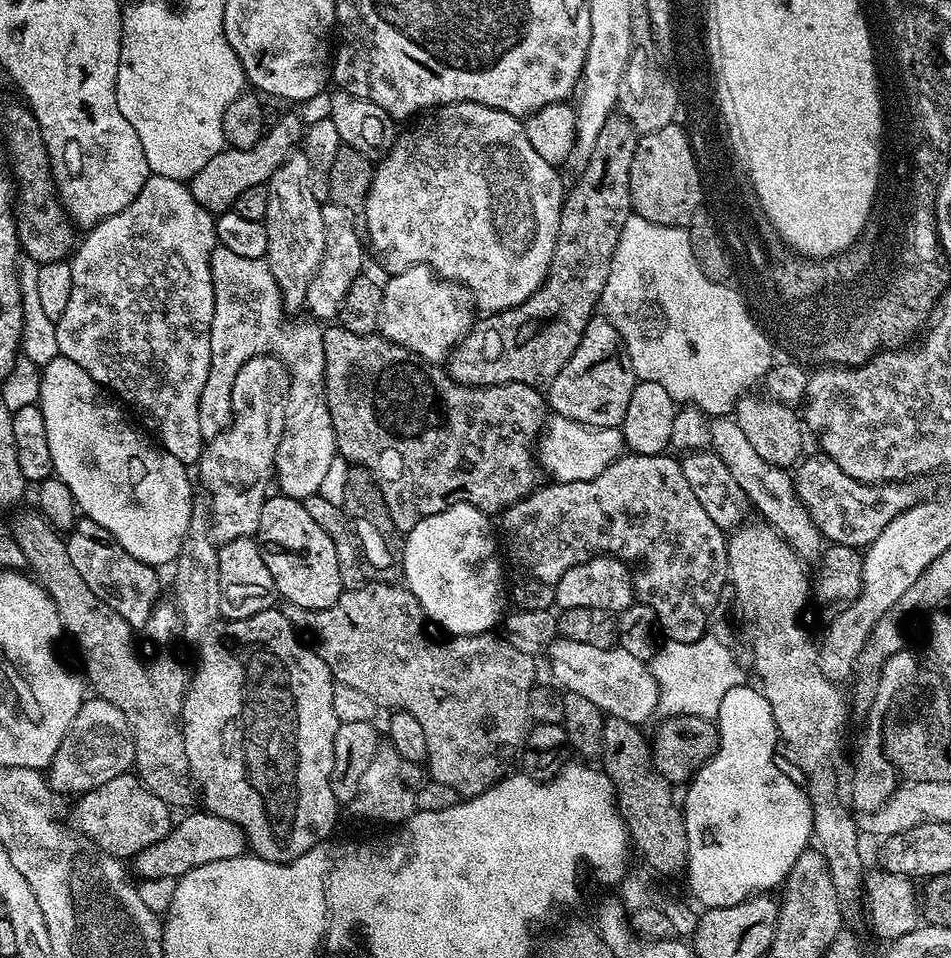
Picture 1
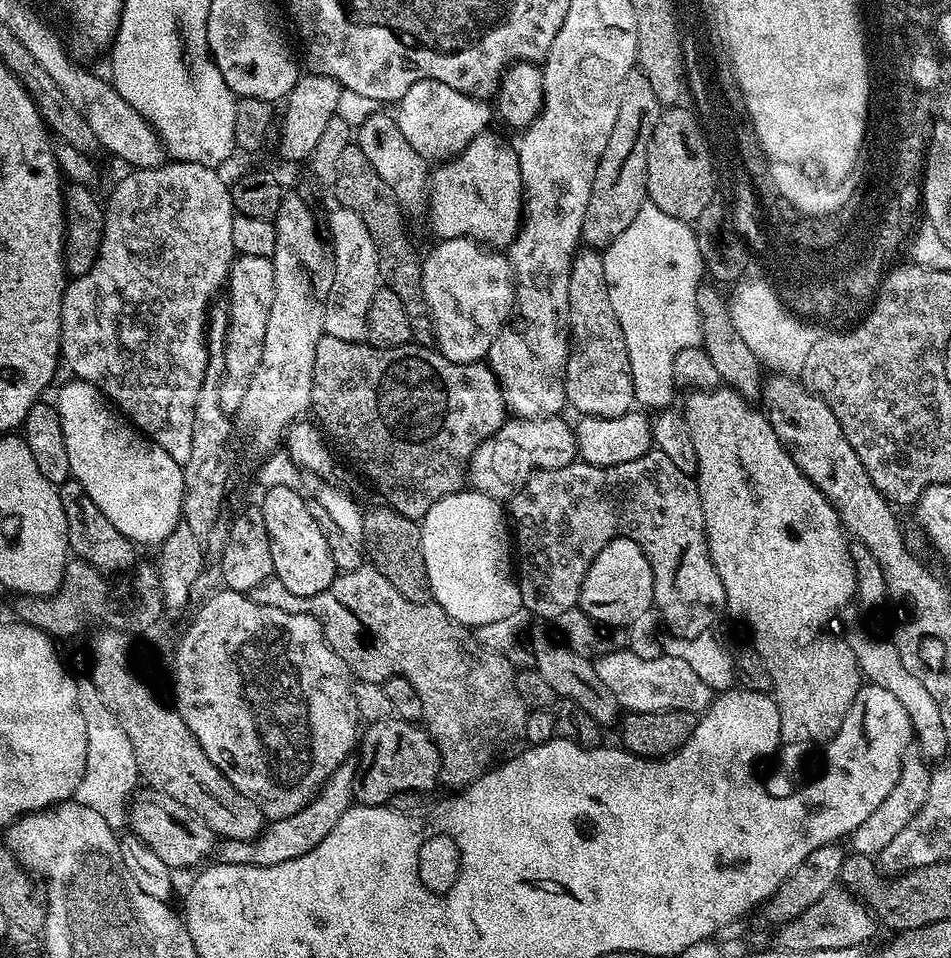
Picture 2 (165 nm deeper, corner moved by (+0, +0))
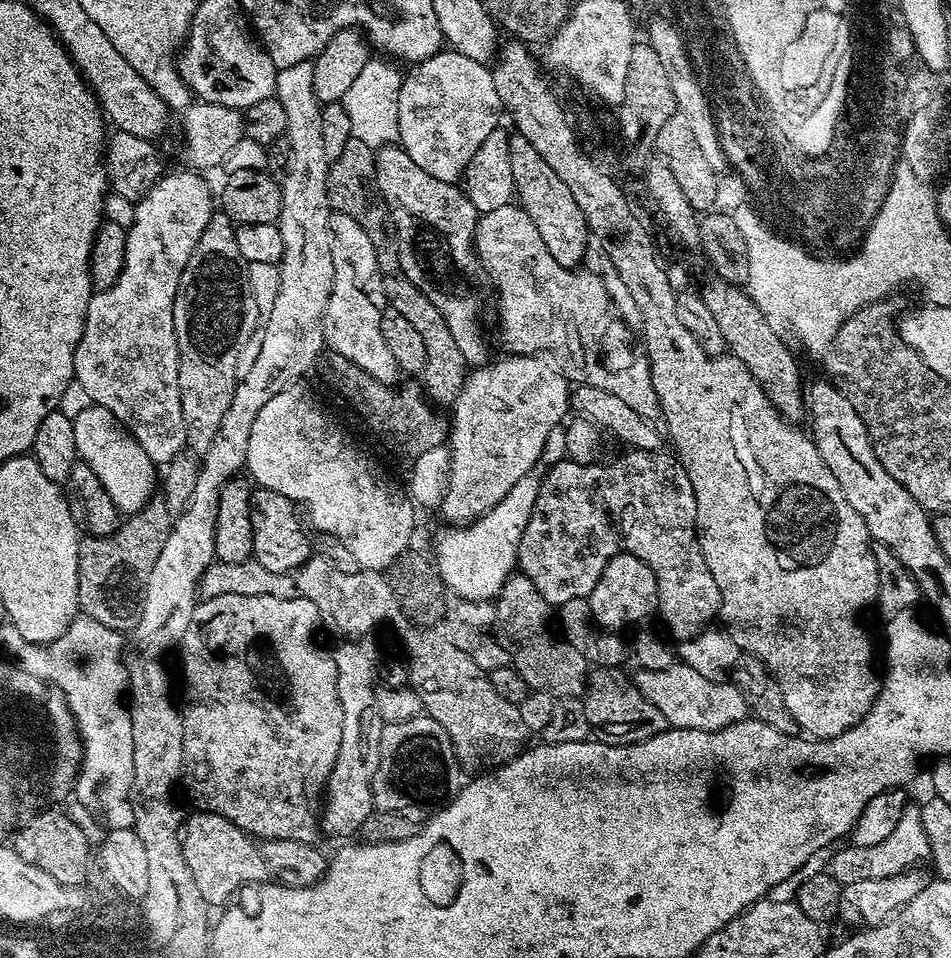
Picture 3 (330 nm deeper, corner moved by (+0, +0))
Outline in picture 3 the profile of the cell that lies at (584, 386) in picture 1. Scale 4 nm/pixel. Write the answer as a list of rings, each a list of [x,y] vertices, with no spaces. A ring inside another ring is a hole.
[[[519,134],[509,135],[510,142],[510,174],[514,174],[515,195],[518,197],[518,203],[524,212],[534,222],[538,234],[546,242],[550,254],[554,254],[554,262],[561,264],[563,268],[573,270],[579,269],[584,260],[584,255],[588,252],[588,240],[590,233],[588,222],[582,214],[582,206],[574,202],[574,194],[546,166],[546,158],[526,142],[526,138]]]

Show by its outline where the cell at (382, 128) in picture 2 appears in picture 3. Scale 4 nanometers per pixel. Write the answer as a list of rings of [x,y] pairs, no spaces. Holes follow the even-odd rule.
[[[399,143],[385,144],[377,147],[376,153],[376,185],[388,204],[388,212],[396,226],[396,245],[400,259],[400,271],[404,279],[418,286],[422,294],[438,307],[439,313],[446,320],[450,334],[457,343],[458,350],[470,366],[479,366],[488,359],[488,346],[478,326],[478,306],[472,296],[468,296],[464,282],[464,268],[474,264],[474,241],[476,239],[476,221],[478,213],[474,202],[464,193],[463,187],[450,181],[443,181],[426,174],[425,170],[413,161]]]

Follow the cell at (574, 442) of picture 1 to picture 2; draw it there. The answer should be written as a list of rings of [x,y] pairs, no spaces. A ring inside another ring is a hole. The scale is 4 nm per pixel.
[[[548,417],[546,419],[510,418],[495,432],[493,436],[484,440],[476,448],[468,463],[468,480],[471,487],[478,492],[486,493],[490,497],[504,502],[512,498],[513,494],[528,481],[534,472],[540,469],[562,469],[566,465],[575,463],[577,459],[577,442],[573,427],[563,421],[563,417]]]

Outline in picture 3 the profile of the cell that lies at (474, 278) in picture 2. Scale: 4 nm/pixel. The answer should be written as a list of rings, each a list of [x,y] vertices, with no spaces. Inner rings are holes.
[[[513,202],[498,206],[498,210],[483,213],[476,221],[474,256],[488,271],[496,296],[500,299],[500,340],[508,354],[547,354],[573,385],[594,386],[614,394],[626,406],[638,410],[647,420],[655,421],[660,416],[658,394],[654,394],[654,382],[650,378],[648,357],[632,345],[629,325],[620,319],[612,306],[612,296],[606,290],[604,281],[595,271],[573,271],[554,262],[554,254],[538,234],[534,222]]]

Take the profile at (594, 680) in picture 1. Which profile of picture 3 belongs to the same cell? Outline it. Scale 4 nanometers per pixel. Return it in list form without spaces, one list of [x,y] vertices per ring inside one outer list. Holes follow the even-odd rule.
[[[674,662],[662,670],[640,668],[634,677],[638,691],[644,695],[668,719],[674,728],[686,727],[690,730],[722,730],[728,724],[745,719],[749,709],[742,694],[731,682],[717,682],[698,674],[698,670],[690,670],[690,666]]]

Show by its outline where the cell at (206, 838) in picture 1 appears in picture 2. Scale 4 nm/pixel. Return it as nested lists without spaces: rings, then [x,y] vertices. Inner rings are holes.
[[[344,760],[330,774],[328,781],[321,786],[319,792],[305,808],[298,810],[298,814],[290,814],[281,820],[272,820],[259,836],[252,840],[221,839],[214,849],[214,856],[221,864],[249,864],[250,866],[278,866],[278,862],[290,862],[294,858],[302,858],[302,854],[310,854],[334,825],[338,818],[346,814],[346,810],[354,803],[352,787],[356,781],[356,760]]]

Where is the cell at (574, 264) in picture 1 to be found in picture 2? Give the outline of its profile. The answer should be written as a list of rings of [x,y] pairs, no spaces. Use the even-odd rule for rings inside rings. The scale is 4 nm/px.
[[[634,70],[626,74],[622,82],[622,94],[618,102],[618,119],[610,130],[610,142],[598,162],[598,174],[594,174],[594,190],[590,190],[590,206],[586,206],[586,218],[582,222],[582,240],[589,249],[603,250],[638,218],[638,210],[646,203],[646,154],[650,146],[650,134],[658,122],[662,106],[658,96],[646,82],[646,74]]]

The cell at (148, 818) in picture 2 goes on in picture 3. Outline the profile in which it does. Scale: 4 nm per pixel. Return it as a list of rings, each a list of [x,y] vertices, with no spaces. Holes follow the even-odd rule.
[[[196,810],[192,817],[185,819],[180,833],[182,858],[202,890],[202,898],[209,906],[224,906],[233,899],[232,896],[243,884],[255,885],[269,875],[270,869],[262,858],[257,841],[242,831],[234,822],[217,812]]]

